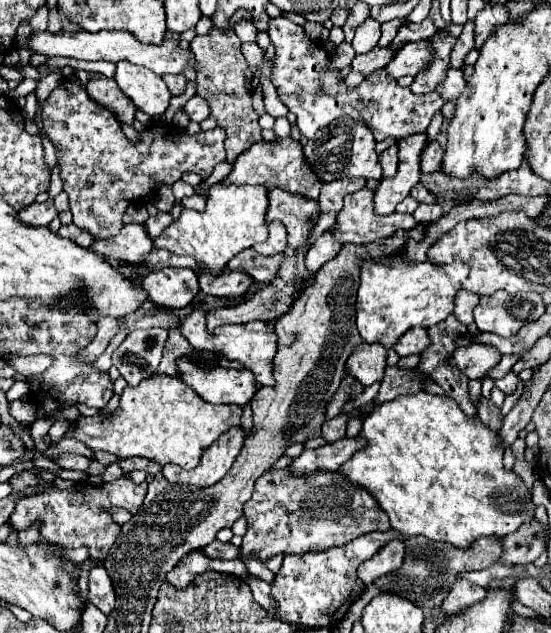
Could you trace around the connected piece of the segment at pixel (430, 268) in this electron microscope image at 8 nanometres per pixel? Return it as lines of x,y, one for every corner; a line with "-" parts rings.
463,262
363,266
357,292
357,330
361,338
369,344
379,342
389,350
413,326
429,328
443,322
453,312
453,298
467,274
469,266

